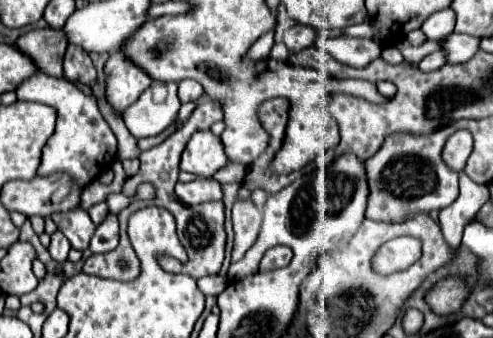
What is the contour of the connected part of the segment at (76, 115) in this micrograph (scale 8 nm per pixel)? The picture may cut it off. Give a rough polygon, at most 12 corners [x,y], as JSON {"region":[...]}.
{"region":[[44,73],[22,101],[50,105],[56,129],[40,177],[68,173],[84,189],[116,159],[118,143],[94,97]]}

